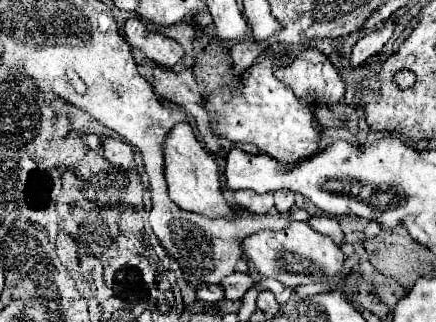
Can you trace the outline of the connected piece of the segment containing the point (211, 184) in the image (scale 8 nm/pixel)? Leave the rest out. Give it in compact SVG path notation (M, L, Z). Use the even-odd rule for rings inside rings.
M187 121L177 123L167 133L163 145L163 159L165 159L165 181L167 181L171 201L175 201L185 211L201 213L205 217L225 217L225 219L233 217L229 203L221 195L219 167L213 155L201 147Z

